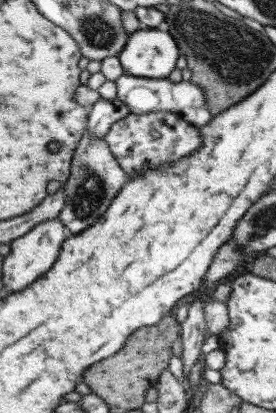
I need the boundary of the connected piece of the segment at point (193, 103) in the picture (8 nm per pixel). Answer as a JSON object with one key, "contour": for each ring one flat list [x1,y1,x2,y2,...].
{"contour":[[124,73,120,78,115,80,115,83,117,86,117,97,129,106,130,113,146,114,154,111,174,112,198,128,204,126,213,118,206,107,204,91,191,80,173,83,168,78,140,78]]}

